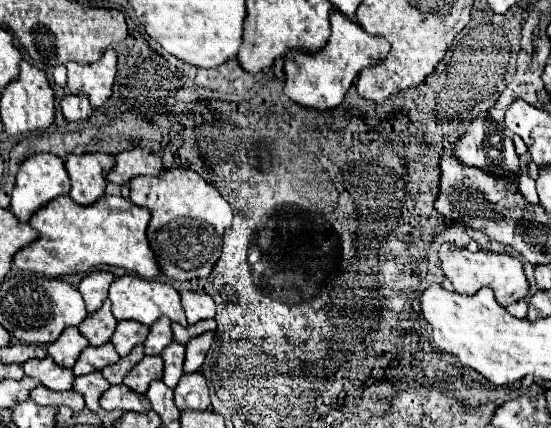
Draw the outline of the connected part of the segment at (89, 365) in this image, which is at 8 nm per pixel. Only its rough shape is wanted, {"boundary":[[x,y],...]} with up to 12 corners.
{"boundary":[[113,344],[87,346],[77,358],[75,376],[103,370],[119,360]]}

